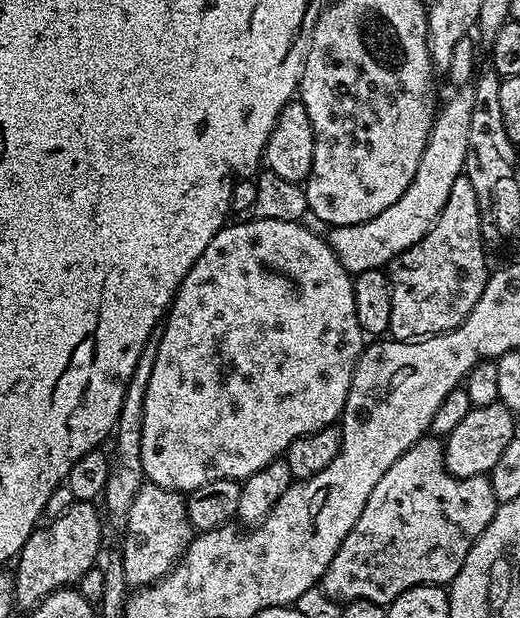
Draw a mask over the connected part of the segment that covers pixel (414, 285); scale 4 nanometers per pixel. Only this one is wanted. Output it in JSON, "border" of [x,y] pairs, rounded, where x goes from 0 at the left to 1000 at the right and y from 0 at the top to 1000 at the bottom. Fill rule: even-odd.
{"border":[[[888,286],[875,291],[867,303],[867,317],[860,317],[860,330],[852,330],[852,343],[837,356],[829,375],[806,388],[783,408],[769,411],[746,432],[752,460],[752,524],[748,540],[763,550],[808,550],[827,540],[858,540],[875,532],[921,492],[921,479],[929,479],[929,466],[937,460],[944,437],[933,432],[933,403],[937,393],[925,382],[925,351],[921,350],[921,317],[913,317],[913,303],[906,291]]]}

